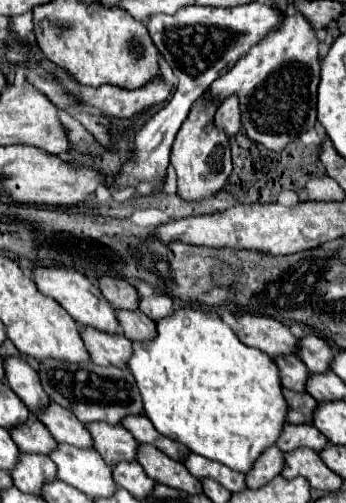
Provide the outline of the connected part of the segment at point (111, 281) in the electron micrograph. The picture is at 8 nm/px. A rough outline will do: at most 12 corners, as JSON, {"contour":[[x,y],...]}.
{"contour":[[100,278],[104,298],[118,308],[136,310],[136,288],[120,278]]}

